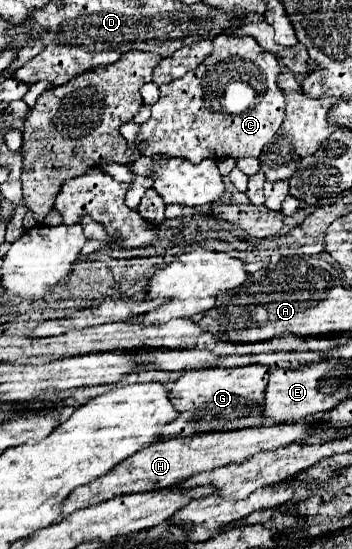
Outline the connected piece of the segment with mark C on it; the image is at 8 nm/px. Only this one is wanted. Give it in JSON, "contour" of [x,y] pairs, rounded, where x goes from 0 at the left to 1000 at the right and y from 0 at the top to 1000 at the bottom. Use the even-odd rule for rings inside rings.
{"contour":[[[619,64],[608,71],[602,97],[551,129],[523,140],[494,144],[455,158],[455,180],[432,191],[432,213],[398,228],[386,250],[386,268],[403,282],[466,279],[483,286],[523,286],[540,297],[568,297],[574,290],[688,290],[733,286],[744,268],[784,246],[801,228],[801,166],[790,166],[784,140],[795,137],[795,115],[773,97],[756,97],[722,67],[688,64]]]}

